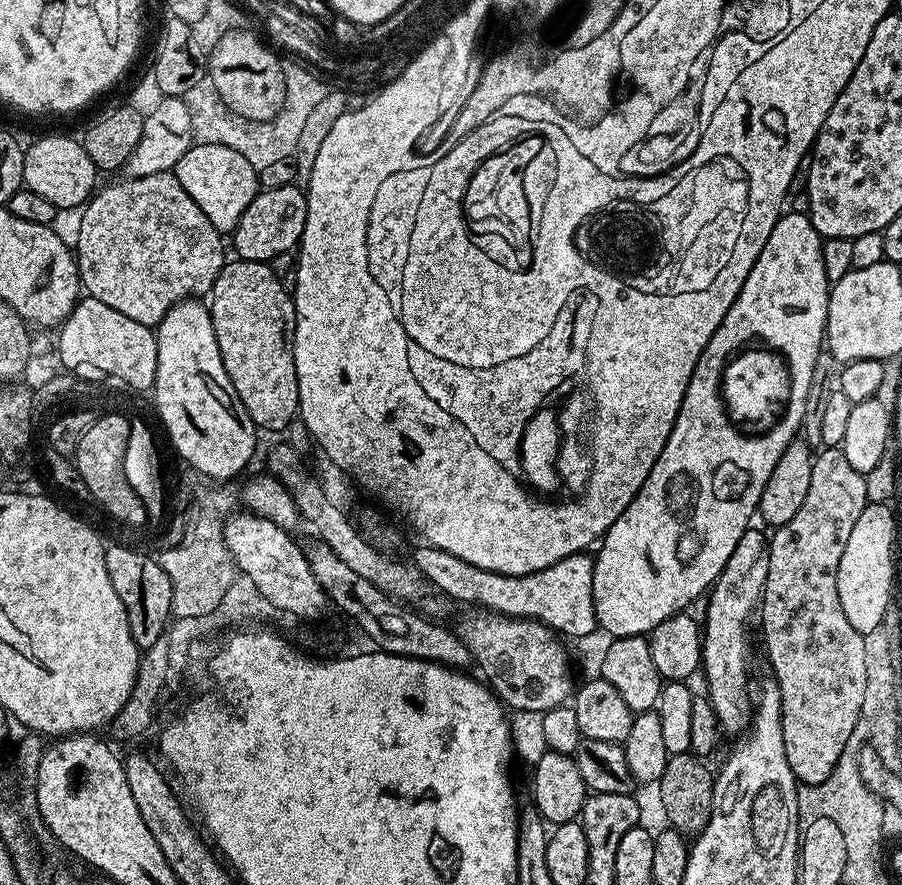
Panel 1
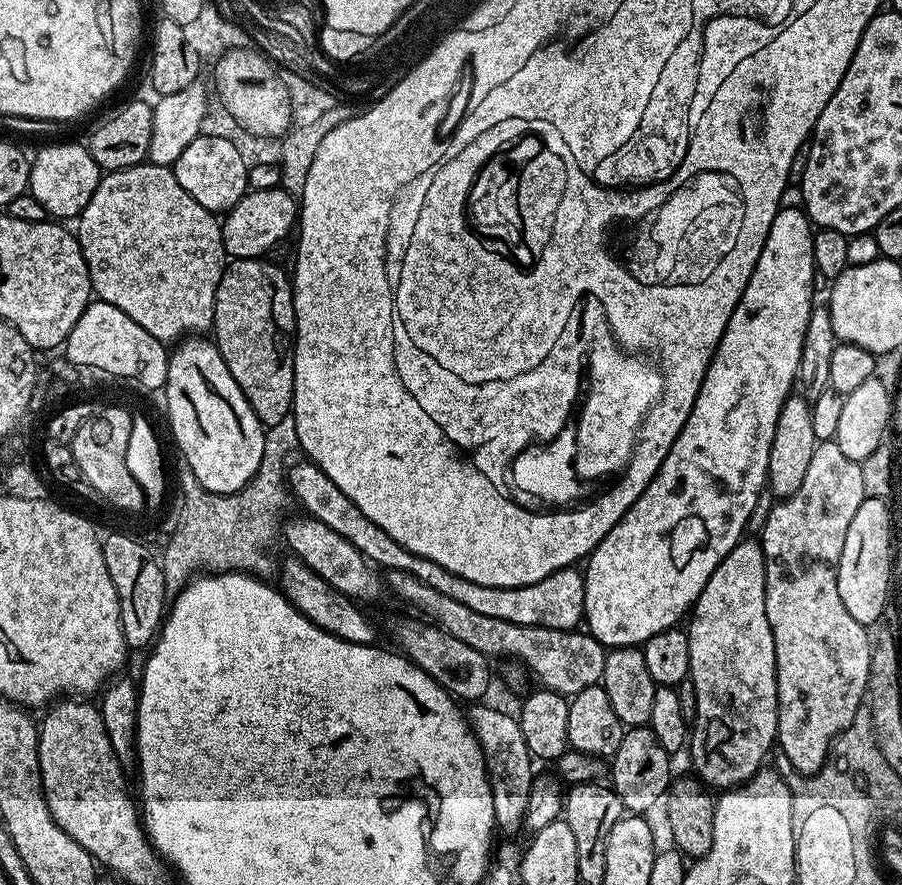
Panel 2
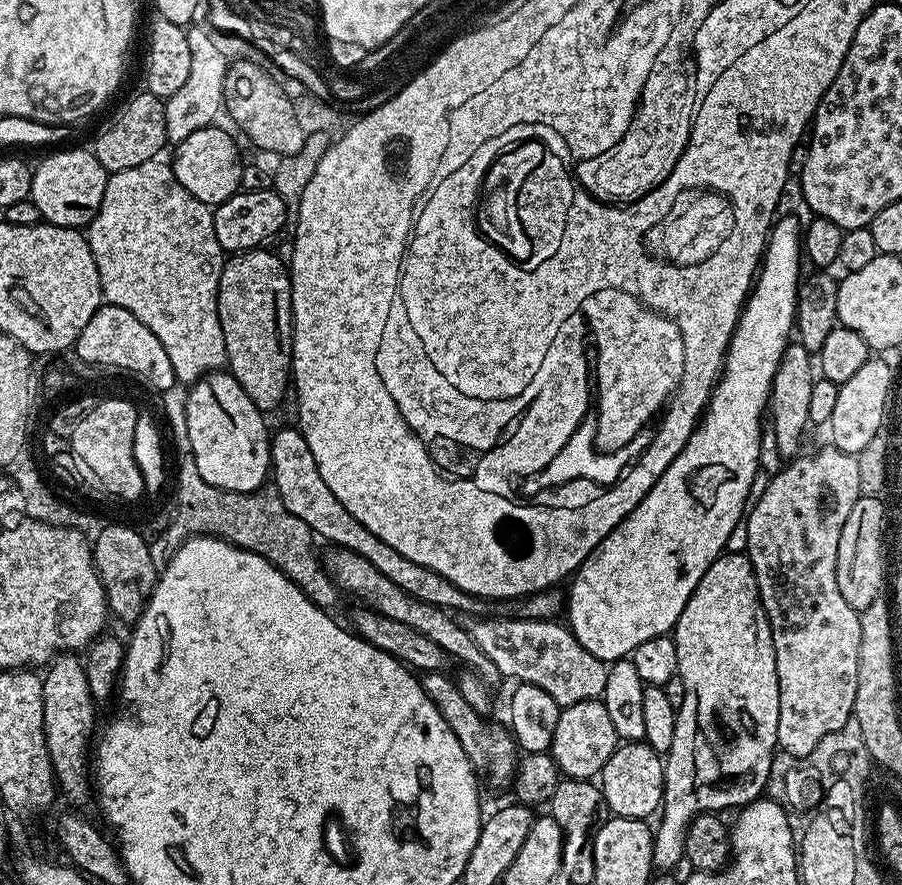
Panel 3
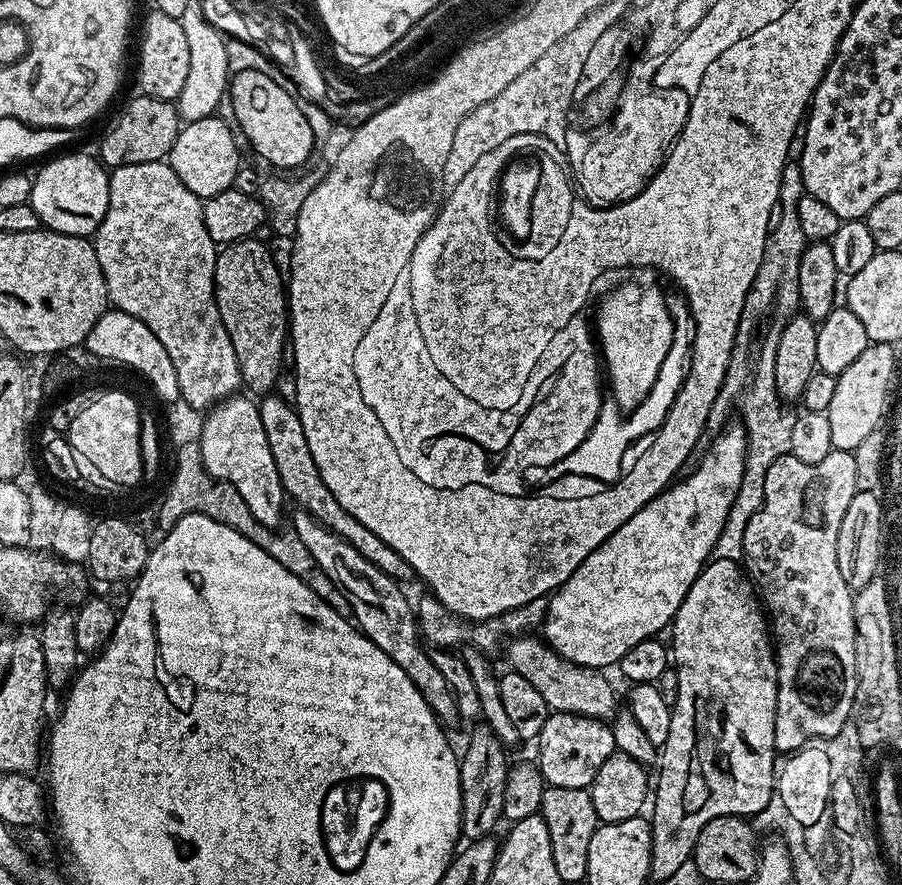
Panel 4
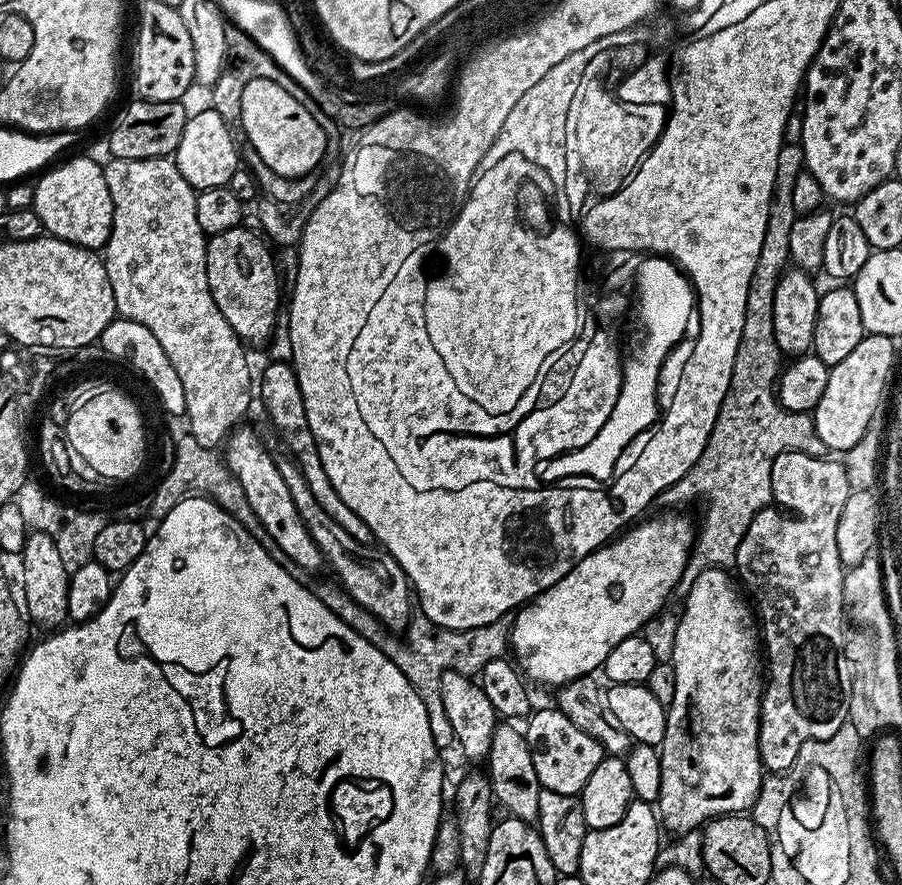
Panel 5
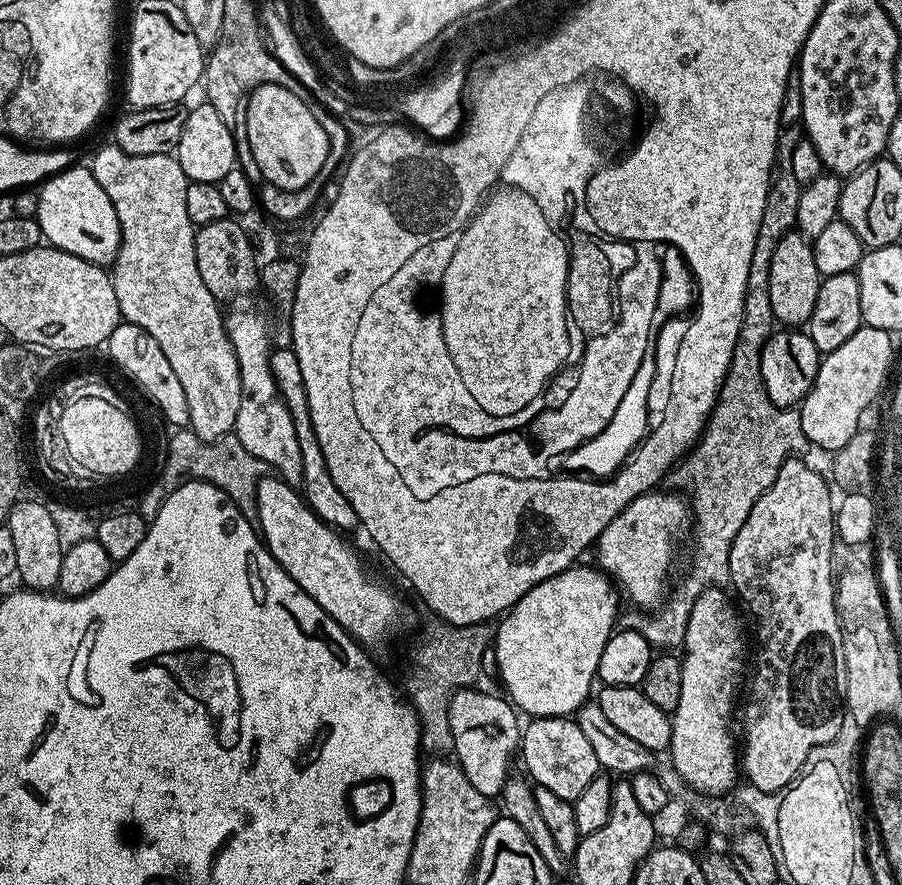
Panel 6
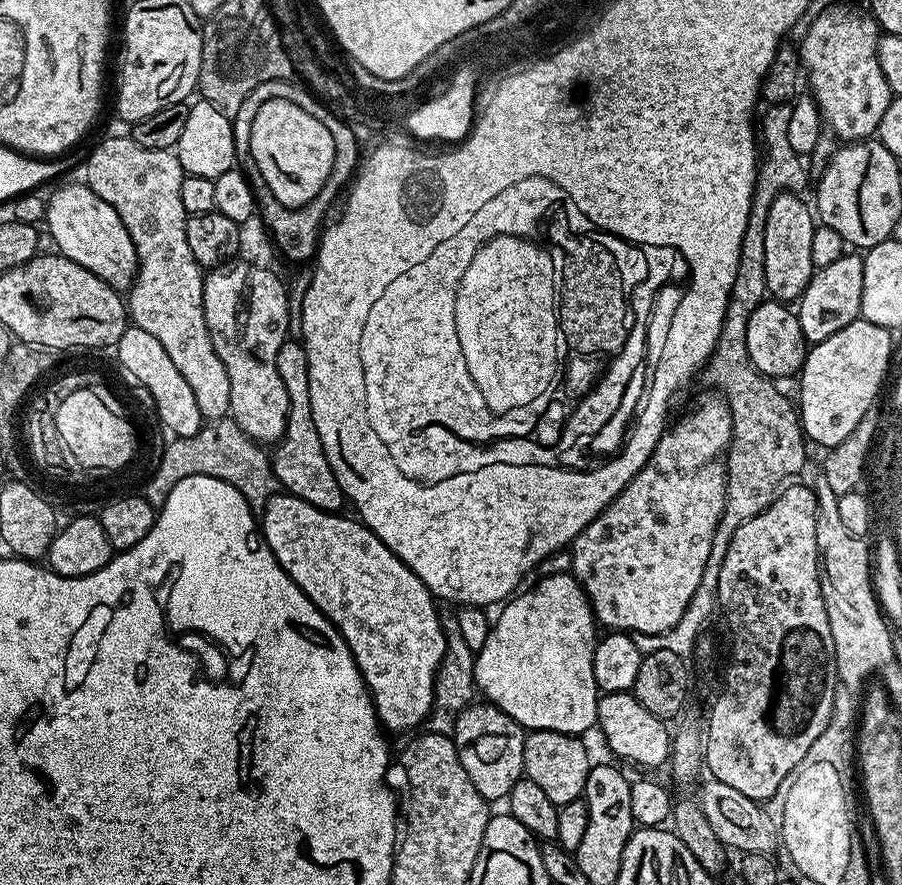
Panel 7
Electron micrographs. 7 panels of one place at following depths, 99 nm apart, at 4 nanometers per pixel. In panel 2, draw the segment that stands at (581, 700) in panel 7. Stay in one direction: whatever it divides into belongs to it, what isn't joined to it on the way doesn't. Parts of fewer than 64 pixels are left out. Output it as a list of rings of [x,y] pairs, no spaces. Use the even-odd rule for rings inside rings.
[[[784,206],[776,213],[774,222],[770,226],[770,234],[766,234],[762,254],[758,254],[758,262],[750,274],[750,282],[746,282],[746,290],[734,306],[734,310],[730,314],[730,322],[718,342],[715,354],[712,355],[712,361],[706,370],[702,386],[698,390],[698,398],[694,402],[694,410],[690,410],[690,418],[686,418],[686,426],[682,426],[674,446],[670,446],[670,454],[666,454],[666,458],[662,462],[658,474],[654,474],[650,486],[646,486],[646,490],[642,490],[638,502],[634,502],[634,506],[630,506],[630,510],[626,510],[623,518],[608,531],[602,538],[602,542],[598,542],[598,546],[587,557],[582,568],[584,589],[586,590],[583,623],[586,625],[588,635],[603,644],[605,649],[642,646],[654,634],[665,632],[666,629],[679,625],[685,619],[689,609],[696,603],[699,595],[702,594],[703,587],[706,586],[707,579],[714,573],[715,568],[745,535],[744,527],[747,526],[748,519],[751,518],[752,511],[755,510],[756,503],[760,500],[760,491],[763,493],[766,488],[770,446],[774,442],[774,426],[778,422],[778,414],[789,396],[793,395],[794,385],[798,380],[798,366],[802,358],[802,342],[806,334],[806,322],[814,307],[812,279],[817,279],[818,276],[812,253],[813,235],[814,225],[803,207]]]

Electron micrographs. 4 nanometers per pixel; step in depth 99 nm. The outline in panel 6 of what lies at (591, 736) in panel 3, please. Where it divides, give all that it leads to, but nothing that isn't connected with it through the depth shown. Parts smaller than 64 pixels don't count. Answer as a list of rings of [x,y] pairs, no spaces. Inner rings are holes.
[[[537,716],[529,719],[522,728],[518,756],[524,759],[524,768],[529,772],[527,775],[533,785],[551,790],[553,794],[558,794],[558,798],[573,802],[601,771],[586,734],[582,734],[575,719],[566,716]]]

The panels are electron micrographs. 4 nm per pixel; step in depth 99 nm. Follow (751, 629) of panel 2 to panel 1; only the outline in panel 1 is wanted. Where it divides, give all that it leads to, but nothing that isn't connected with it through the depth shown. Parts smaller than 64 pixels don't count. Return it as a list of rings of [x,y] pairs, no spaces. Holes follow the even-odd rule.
[[[749,527],[727,559],[726,566],[713,584],[708,599],[708,621],[702,624],[702,677],[708,685],[706,691],[713,706],[713,712],[720,723],[721,733],[740,734],[752,723],[754,696],[748,693],[748,663],[752,660],[752,640],[748,637],[748,623],[754,620],[755,610],[763,599],[766,576],[769,574],[768,538],[756,529]]]

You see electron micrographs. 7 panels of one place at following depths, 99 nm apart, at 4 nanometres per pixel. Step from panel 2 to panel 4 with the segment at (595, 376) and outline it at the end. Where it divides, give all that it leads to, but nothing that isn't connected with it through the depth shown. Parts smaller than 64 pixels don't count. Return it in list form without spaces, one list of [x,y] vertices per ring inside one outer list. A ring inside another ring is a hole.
[[[642,276],[642,286],[638,286],[638,298],[628,296],[628,302],[604,302],[600,312],[600,326],[606,354],[608,354],[609,368],[608,382],[612,388],[612,398],[617,407],[629,412],[641,404],[642,398],[650,392],[650,388],[657,381],[658,372],[666,354],[670,352],[673,341],[674,319],[665,302],[665,291],[657,282]],[[636,298],[636,300],[634,300]],[[618,304],[618,306],[614,306]]]

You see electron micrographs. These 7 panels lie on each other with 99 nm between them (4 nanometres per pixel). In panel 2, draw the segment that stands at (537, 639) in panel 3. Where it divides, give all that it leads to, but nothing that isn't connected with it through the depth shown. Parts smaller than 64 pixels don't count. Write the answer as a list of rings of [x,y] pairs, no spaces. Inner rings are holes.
[[[391,570],[387,576],[386,584],[388,588],[392,587],[393,594],[398,599],[413,604],[431,623],[448,631],[459,641],[466,642],[486,657],[508,656],[504,658],[519,662],[531,675],[533,672],[549,692],[558,692],[565,698],[571,698],[603,681],[606,649],[588,635],[587,631],[554,630],[542,626],[518,626],[514,622],[502,622],[502,618],[477,614],[475,610],[462,606],[462,602],[454,602],[454,598],[439,593],[432,586],[426,586],[409,572]]]

